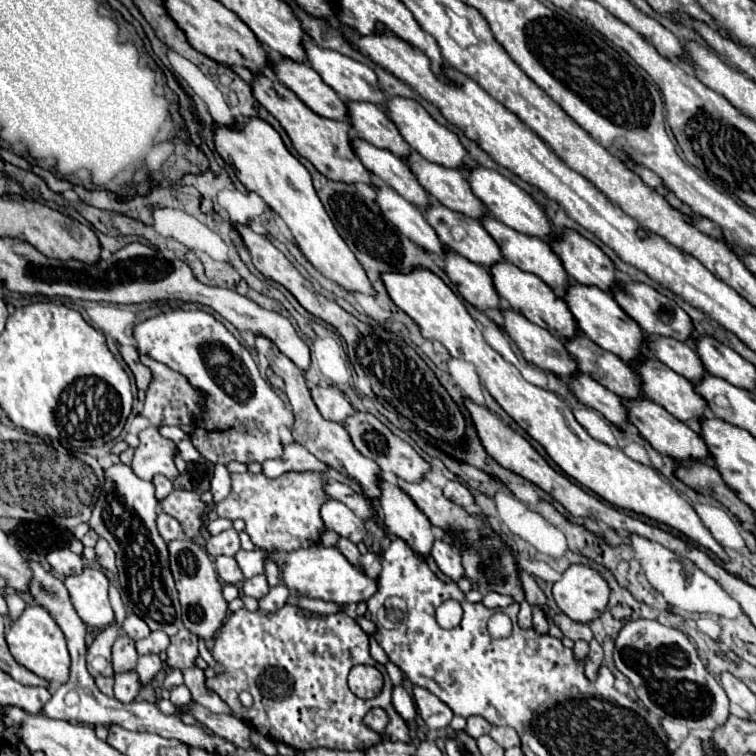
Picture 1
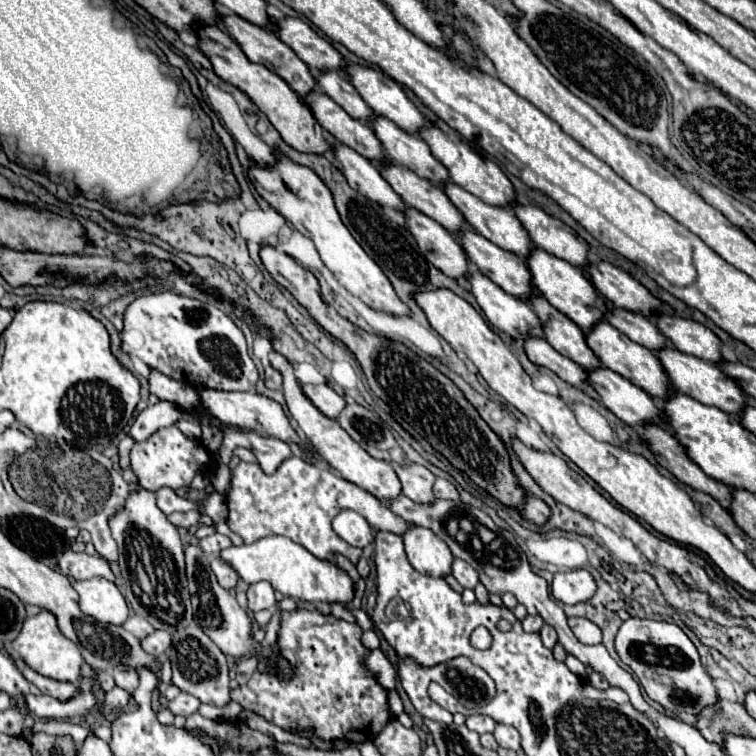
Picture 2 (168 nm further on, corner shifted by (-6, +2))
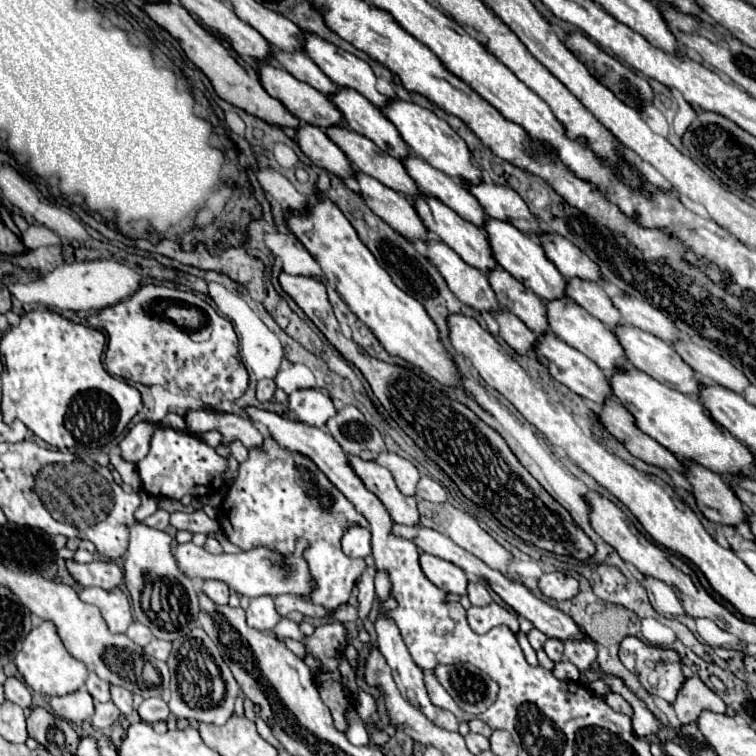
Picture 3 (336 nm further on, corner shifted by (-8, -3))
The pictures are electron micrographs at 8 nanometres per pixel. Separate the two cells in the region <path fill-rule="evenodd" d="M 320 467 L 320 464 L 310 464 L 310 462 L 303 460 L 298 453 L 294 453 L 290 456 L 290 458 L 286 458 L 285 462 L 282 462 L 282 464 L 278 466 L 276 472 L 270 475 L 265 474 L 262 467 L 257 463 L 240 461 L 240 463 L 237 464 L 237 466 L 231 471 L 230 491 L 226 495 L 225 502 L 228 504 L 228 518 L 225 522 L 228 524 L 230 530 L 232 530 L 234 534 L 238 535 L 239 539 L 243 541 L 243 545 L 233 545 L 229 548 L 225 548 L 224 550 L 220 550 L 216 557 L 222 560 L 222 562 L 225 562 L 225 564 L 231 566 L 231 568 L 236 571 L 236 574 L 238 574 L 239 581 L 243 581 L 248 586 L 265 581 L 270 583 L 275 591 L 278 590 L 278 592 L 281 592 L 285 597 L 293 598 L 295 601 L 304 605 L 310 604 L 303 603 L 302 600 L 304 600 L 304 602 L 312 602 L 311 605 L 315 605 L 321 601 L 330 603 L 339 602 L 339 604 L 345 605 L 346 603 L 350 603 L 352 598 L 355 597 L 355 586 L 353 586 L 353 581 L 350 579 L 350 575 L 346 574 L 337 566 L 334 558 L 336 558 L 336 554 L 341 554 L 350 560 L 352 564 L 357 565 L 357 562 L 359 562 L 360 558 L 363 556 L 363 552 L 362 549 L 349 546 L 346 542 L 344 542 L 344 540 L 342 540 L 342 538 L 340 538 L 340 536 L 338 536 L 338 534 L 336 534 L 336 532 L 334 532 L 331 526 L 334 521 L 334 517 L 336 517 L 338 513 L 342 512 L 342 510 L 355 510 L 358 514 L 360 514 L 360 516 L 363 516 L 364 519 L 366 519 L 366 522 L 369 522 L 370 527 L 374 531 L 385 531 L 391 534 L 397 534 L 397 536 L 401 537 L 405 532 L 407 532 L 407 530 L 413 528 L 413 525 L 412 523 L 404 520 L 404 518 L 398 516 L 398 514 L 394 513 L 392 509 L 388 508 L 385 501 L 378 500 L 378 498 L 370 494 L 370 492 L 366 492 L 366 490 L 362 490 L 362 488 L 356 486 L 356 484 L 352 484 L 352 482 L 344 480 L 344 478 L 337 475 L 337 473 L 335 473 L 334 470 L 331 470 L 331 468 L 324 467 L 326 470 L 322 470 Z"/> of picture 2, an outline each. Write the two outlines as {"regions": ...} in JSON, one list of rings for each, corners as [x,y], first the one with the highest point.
{"regions":[[[[294,453],[290,458],[286,458],[276,469],[274,474],[265,474],[262,467],[257,463],[240,461],[239,464],[231,471],[230,491],[226,495],[226,504],[228,504],[228,518],[226,523],[234,534],[239,536],[243,541],[243,545],[253,544],[260,538],[271,535],[282,535],[290,538],[297,544],[300,544],[310,552],[310,554],[319,558],[319,560],[335,561],[336,554],[345,556],[352,564],[357,565],[360,558],[363,556],[362,549],[349,546],[334,530],[332,522],[334,517],[342,510],[355,510],[369,522],[370,527],[374,531],[385,531],[391,534],[401,536],[413,528],[412,523],[404,520],[404,518],[394,513],[392,509],[386,506],[385,501],[380,501],[370,492],[362,490],[362,488],[344,480],[337,475],[331,468],[320,468],[320,464],[310,464],[303,460],[298,453]]],[[[271,535],[260,538],[253,544],[233,545],[220,550],[216,557],[231,566],[238,574],[239,581],[246,585],[268,582],[275,591],[278,590],[285,597],[293,598],[304,605],[310,604],[303,603],[302,600],[312,602],[311,605],[321,601],[345,605],[355,597],[355,586],[350,575],[342,571],[335,561],[319,560],[304,546],[286,536]]]]}

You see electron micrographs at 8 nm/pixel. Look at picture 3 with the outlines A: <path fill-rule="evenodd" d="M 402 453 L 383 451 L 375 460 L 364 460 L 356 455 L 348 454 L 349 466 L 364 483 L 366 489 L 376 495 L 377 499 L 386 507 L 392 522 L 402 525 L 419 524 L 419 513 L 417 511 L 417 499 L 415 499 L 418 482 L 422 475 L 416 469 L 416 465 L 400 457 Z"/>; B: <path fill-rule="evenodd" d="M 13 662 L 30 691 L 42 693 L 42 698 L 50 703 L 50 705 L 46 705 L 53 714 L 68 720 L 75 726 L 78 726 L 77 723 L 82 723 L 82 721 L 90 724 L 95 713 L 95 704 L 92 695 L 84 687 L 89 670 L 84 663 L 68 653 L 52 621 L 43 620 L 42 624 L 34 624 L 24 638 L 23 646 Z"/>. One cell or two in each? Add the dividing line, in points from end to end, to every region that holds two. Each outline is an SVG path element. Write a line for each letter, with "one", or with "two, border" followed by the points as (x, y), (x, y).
A: two, border (374, 460), (389, 471), (395, 485), (402, 493), (414, 497)
B: two, border (83, 687), (66, 694), (48, 695), (45, 698)

